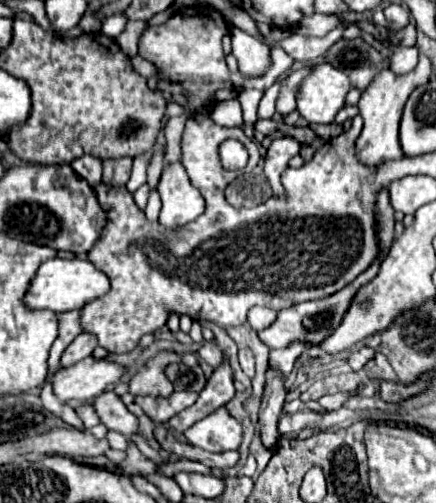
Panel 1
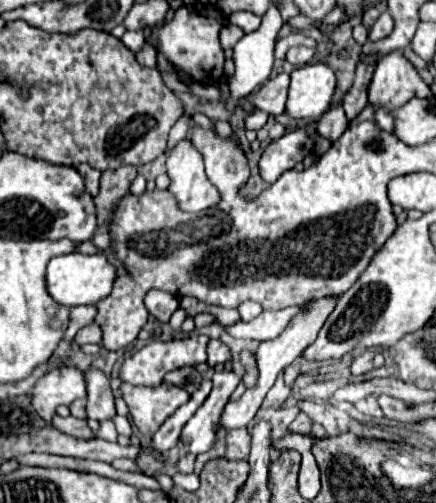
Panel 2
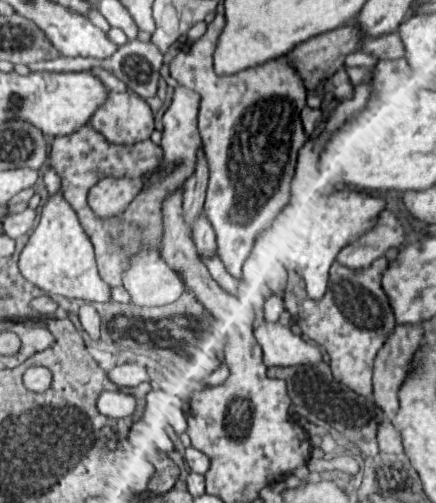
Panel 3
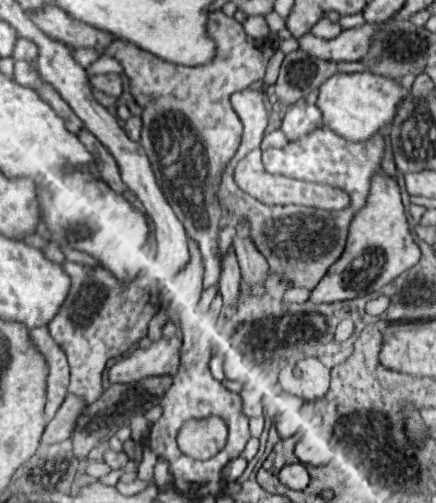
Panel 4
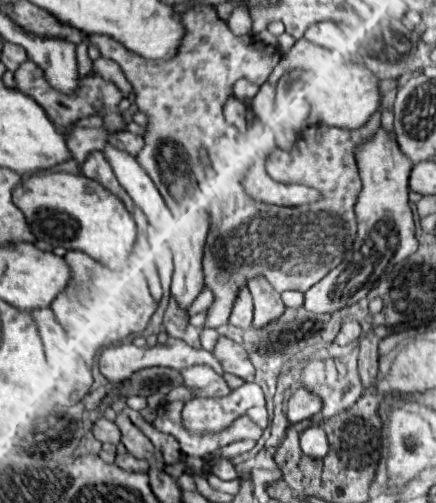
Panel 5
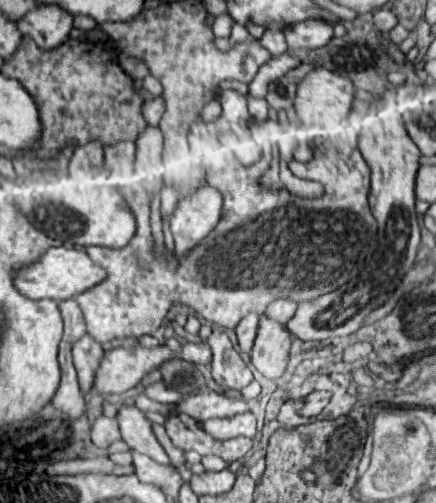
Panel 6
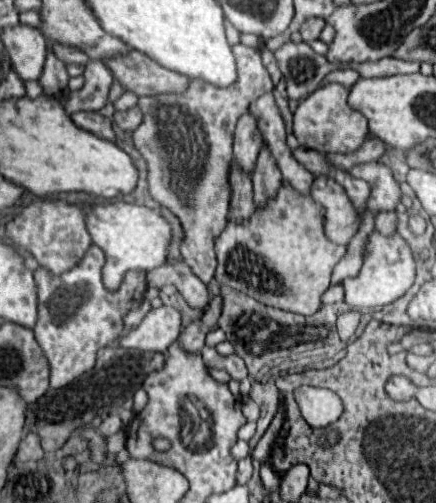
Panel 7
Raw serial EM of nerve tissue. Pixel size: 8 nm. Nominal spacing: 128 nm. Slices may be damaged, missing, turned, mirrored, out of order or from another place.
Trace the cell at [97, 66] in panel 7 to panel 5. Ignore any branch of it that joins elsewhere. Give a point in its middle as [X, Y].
[97, 96]

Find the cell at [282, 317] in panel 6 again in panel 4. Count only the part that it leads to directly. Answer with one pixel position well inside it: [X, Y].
[293, 295]

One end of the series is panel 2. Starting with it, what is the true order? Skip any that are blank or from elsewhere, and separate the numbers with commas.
2, 1, 6, 5, 4, 3, 7

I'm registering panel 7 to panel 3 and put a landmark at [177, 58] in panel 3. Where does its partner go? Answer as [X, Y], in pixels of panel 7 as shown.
[262, 63]

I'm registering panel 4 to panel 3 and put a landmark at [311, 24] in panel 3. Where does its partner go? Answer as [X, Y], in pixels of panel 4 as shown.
[125, 24]

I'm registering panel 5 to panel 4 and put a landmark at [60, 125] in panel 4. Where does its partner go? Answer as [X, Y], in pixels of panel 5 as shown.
[57, 134]

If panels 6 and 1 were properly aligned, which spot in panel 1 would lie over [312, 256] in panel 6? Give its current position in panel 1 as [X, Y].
[299, 259]

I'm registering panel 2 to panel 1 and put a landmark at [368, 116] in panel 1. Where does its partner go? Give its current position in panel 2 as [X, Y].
[369, 115]

